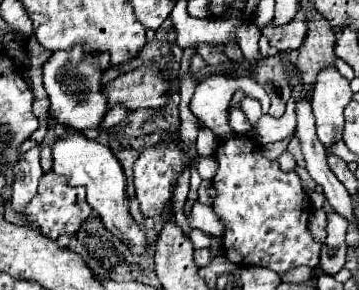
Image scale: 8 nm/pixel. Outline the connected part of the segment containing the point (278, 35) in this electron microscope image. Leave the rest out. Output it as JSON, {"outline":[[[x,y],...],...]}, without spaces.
{"outline":[[[294,19],[290,21],[290,25],[282,27],[274,27],[270,23],[268,27],[262,29],[262,33],[268,37],[270,47],[274,47],[276,51],[298,51],[306,39],[308,27],[302,19]]]}

